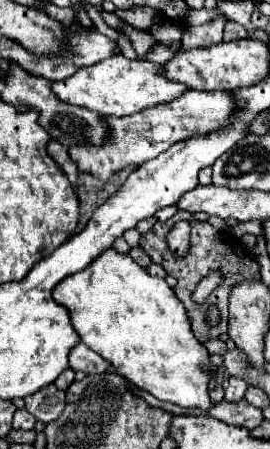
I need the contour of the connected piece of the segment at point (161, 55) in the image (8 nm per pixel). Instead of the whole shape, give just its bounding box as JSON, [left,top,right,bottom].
[149,45,177,65]

